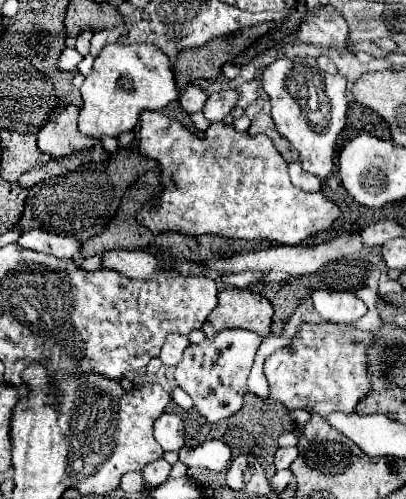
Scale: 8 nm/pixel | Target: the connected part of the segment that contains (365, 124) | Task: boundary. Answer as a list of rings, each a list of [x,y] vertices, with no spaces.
[[[351,102],[349,110],[347,110],[347,124],[345,124],[341,136],[345,136],[345,140],[351,140],[351,138],[359,136],[361,132],[373,134],[375,138],[389,138],[387,122],[381,116],[377,116],[373,110],[365,108],[357,102]]]

